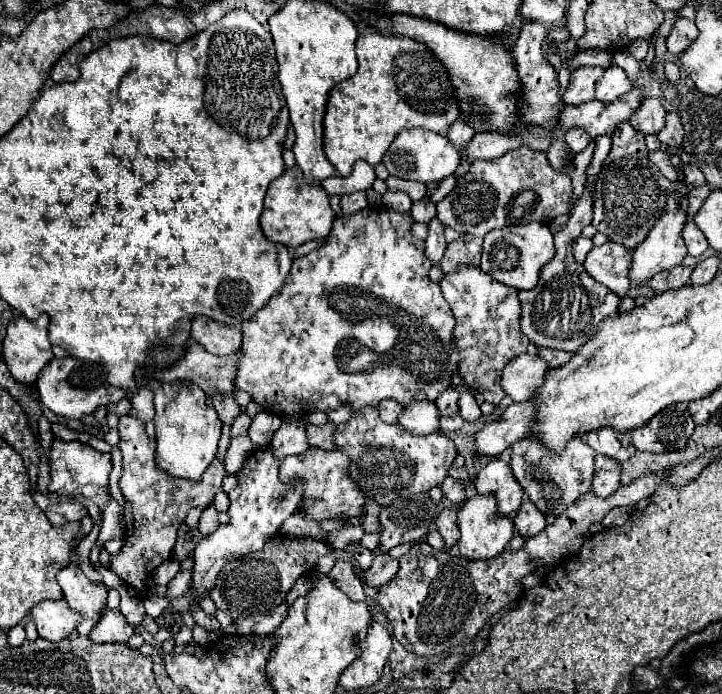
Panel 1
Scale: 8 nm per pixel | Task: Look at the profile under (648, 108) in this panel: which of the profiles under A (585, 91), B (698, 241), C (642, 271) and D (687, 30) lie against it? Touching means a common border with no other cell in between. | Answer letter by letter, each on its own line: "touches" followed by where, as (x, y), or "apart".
A: apart
B: apart
C: apart
D: apart

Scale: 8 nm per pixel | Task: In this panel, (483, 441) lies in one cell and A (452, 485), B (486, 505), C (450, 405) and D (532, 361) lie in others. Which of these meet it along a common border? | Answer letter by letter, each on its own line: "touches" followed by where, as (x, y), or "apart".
A: apart
B: apart
C: apart
D: touches (524, 401)

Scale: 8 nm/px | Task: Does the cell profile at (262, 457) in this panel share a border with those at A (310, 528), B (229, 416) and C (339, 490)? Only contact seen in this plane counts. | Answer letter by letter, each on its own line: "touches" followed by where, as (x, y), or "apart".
A: touches (287, 518)
B: apart
C: touches (304, 486)

